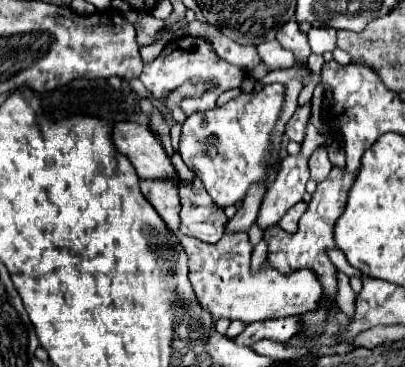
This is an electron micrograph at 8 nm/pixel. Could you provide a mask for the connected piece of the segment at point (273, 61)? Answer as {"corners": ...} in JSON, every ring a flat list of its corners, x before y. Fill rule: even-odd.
{"corners":[[278,41,262,43,258,45,257,51,270,71,288,69,294,65,294,55,290,51,286,51]]}

